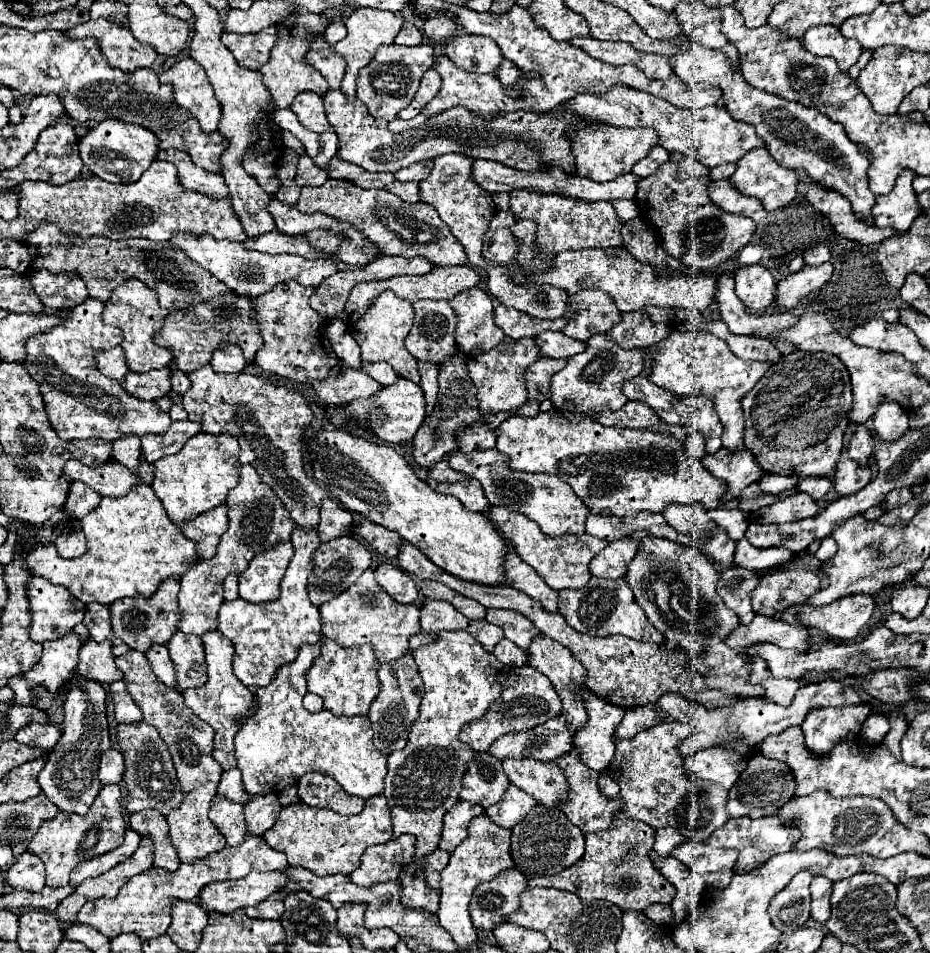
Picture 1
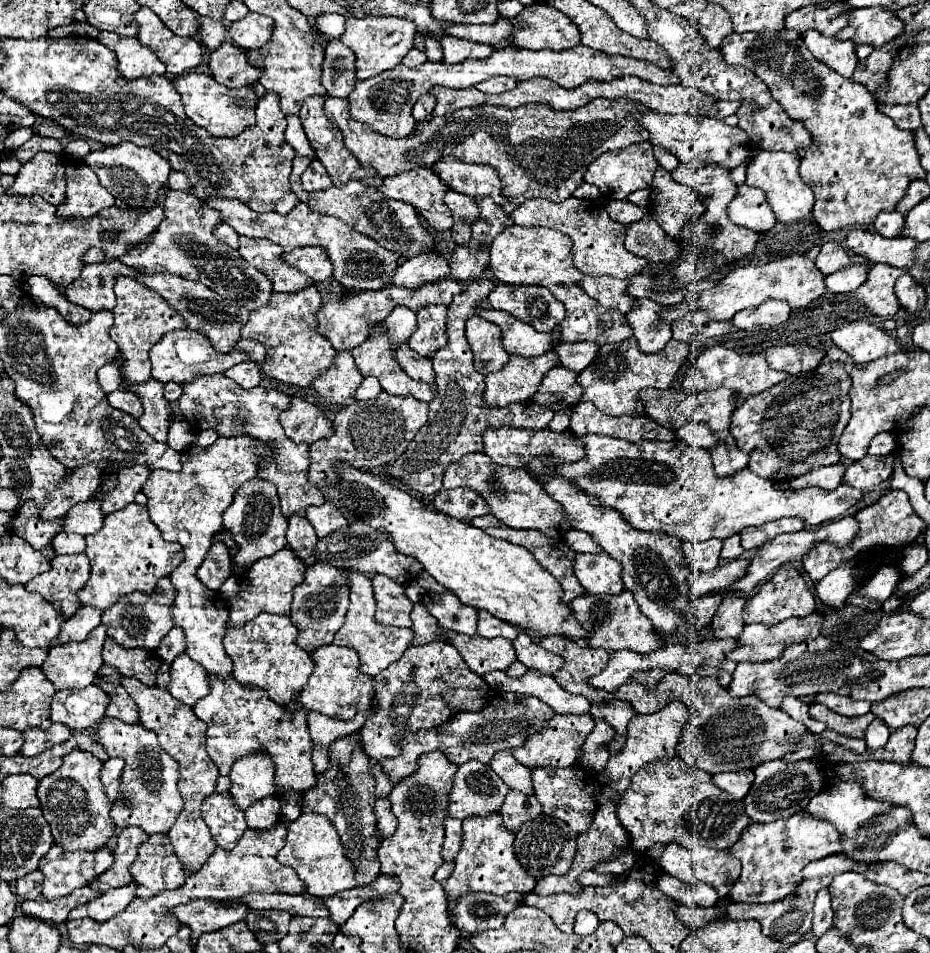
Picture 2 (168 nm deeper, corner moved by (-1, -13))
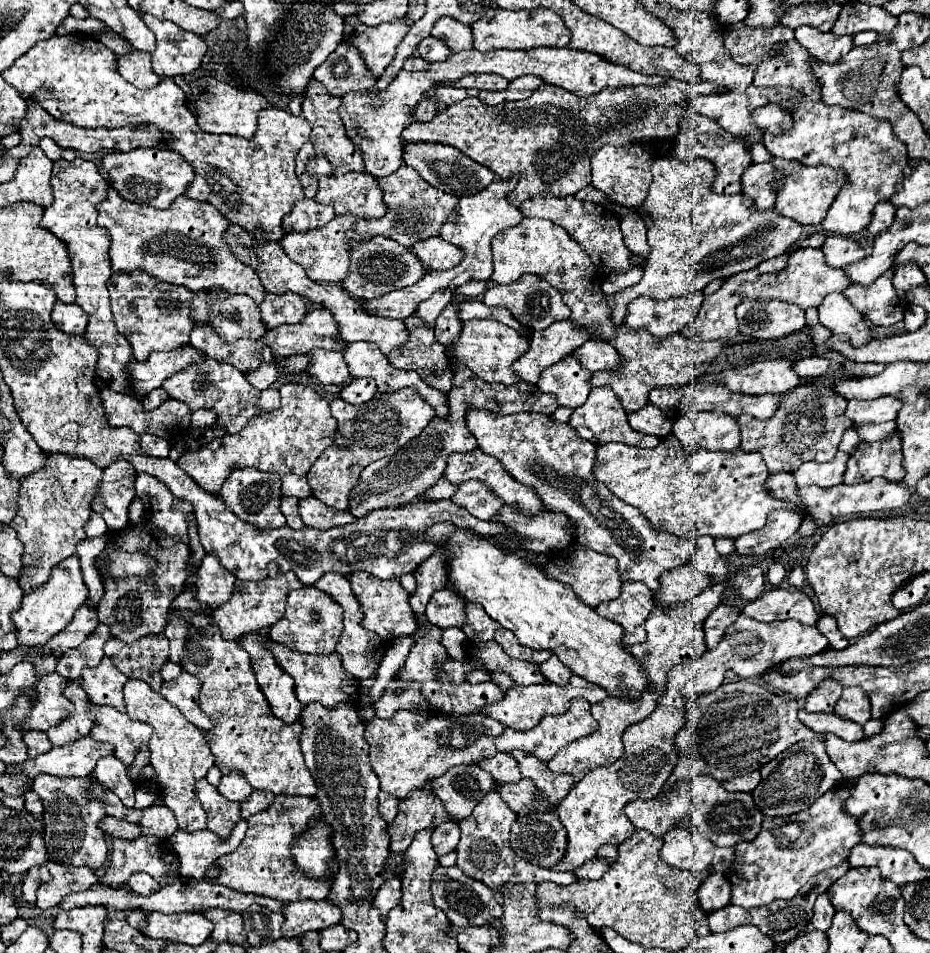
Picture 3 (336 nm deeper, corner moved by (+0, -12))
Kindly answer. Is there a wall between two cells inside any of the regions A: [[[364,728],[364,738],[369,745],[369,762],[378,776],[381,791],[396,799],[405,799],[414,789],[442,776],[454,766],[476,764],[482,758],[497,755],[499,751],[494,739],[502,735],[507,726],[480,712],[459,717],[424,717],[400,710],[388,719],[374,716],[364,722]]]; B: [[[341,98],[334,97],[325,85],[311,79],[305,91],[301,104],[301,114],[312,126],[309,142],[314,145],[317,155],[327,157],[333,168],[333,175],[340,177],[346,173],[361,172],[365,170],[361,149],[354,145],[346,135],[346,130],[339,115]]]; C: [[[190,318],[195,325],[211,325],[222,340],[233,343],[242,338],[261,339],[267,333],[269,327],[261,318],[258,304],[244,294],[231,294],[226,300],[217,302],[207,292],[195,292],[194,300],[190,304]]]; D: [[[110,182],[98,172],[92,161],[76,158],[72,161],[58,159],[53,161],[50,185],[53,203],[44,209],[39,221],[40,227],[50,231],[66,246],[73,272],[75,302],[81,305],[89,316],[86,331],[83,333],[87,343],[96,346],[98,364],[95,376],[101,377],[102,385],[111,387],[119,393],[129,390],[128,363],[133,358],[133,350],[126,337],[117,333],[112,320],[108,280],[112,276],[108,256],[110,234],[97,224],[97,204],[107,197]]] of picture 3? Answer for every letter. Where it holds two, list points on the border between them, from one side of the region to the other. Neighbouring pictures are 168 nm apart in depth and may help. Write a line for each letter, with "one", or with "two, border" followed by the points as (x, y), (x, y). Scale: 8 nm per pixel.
A: one
B: one
C: one
D: one

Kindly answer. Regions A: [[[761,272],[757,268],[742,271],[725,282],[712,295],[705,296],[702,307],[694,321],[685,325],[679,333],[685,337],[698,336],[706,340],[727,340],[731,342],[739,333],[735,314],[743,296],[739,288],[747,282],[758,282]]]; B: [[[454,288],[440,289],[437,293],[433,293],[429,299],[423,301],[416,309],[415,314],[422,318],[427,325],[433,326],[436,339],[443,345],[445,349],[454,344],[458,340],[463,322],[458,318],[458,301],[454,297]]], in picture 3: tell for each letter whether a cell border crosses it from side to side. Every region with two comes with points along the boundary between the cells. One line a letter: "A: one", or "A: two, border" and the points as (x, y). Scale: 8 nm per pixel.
A: one
B: two, border (455, 301), (451, 301), (442, 310), (434, 320), (433, 325)

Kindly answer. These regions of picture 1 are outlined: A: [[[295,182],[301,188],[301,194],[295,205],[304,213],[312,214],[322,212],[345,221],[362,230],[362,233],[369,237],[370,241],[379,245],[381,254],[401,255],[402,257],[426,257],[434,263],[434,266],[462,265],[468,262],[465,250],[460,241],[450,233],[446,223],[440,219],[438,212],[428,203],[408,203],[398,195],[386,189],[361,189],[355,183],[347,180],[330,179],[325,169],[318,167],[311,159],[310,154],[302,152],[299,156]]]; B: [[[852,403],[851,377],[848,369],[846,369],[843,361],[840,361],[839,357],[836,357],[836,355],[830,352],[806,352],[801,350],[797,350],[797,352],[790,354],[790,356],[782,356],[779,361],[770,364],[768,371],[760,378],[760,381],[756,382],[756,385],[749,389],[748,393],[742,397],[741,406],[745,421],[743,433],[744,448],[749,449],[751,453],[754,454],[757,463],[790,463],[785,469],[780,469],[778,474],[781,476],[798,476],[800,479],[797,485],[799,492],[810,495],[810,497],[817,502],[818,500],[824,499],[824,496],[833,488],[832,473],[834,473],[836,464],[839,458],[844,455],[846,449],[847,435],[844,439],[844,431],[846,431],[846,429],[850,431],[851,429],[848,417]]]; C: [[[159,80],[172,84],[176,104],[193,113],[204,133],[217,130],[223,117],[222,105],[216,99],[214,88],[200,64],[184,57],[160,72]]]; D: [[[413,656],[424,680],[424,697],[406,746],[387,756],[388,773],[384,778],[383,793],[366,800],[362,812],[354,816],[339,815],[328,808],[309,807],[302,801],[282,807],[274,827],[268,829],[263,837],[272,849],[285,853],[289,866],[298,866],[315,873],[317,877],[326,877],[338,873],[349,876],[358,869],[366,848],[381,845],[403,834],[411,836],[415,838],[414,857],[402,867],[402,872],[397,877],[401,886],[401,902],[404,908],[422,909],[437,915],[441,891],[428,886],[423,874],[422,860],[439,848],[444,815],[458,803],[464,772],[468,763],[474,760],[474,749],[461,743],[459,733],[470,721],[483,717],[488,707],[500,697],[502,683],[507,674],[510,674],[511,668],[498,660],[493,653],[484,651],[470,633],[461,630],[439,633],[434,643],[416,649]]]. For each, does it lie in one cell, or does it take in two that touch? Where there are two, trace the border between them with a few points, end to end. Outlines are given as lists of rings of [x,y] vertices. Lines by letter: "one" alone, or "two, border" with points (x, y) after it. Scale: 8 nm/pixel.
A: two, border (329, 178), (318, 186), (304, 185), (301, 188)
B: two, border (831, 476), (804, 476), (800, 479)
C: one
D: two, border (383, 793), (390, 812), (393, 837)

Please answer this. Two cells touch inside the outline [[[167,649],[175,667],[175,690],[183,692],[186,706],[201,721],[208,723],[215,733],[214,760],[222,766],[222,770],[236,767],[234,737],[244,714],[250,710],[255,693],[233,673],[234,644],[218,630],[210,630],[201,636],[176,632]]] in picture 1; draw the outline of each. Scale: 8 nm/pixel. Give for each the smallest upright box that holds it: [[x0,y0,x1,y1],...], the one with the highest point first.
[[183,630,255,770],[167,632,207,692]]

